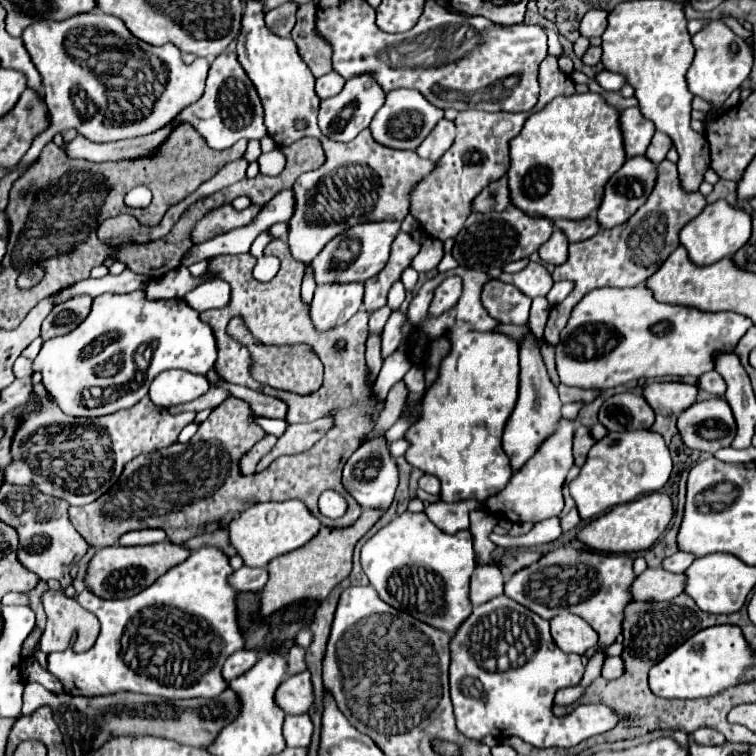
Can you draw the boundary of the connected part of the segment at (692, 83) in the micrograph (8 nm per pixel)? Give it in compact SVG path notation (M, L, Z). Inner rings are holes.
M721 20L709 22L701 32L693 36L695 46L695 58L687 71L687 84L689 90L707 100L713 108L711 114L717 114L723 108L723 102L729 98L729 94L743 84L743 80L749 76L753 66L753 52L745 44L743 38L735 36Z

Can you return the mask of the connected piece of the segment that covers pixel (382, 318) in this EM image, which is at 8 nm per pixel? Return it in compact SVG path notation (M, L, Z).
M383 306L381 310L373 312L369 316L369 334L381 334L385 324L387 324L387 320L389 320L389 316L391 316L391 308L389 306Z

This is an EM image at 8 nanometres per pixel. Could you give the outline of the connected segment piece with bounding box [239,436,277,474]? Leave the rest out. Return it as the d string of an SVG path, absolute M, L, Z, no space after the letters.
M265 436L265 438L259 440L249 452L245 452L243 458L239 460L239 470L241 470L241 474L243 474L243 472L245 472L245 474L253 474L257 462L273 448L275 442L277 442L275 436Z

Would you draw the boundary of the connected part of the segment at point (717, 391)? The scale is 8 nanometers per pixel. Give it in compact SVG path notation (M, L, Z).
M715 370L701 374L699 380L697 380L697 386L703 388L703 390L707 390L713 396L723 396L725 394L725 388L727 388L723 376L719 372L715 372Z

